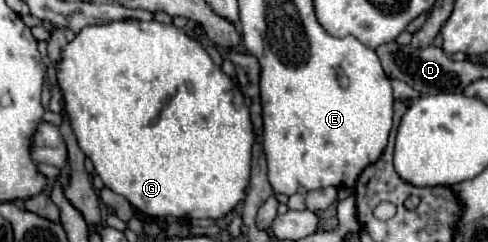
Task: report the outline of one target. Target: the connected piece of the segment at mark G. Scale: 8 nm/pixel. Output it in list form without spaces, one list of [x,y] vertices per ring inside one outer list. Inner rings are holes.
[[[113,21],[87,25],[61,51],[61,71],[57,79],[81,151],[93,161],[103,183],[113,193],[123,195],[139,213],[147,217],[169,215],[179,219],[189,215],[195,219],[219,219],[235,209],[247,195],[251,147],[255,141],[249,107],[245,105],[241,89],[183,29],[159,21]],[[211,93],[219,93],[219,97],[223,97],[227,113],[211,113]]]

